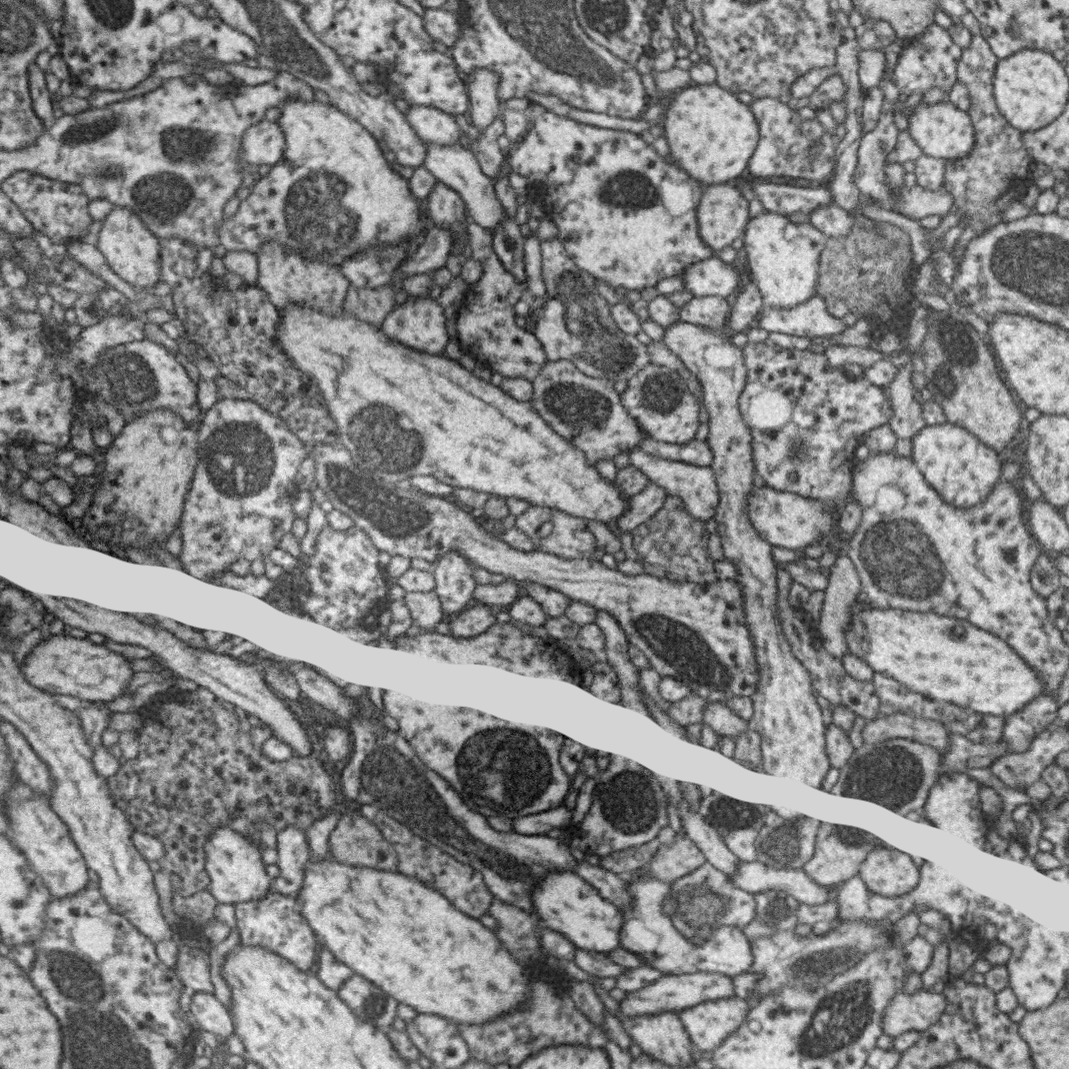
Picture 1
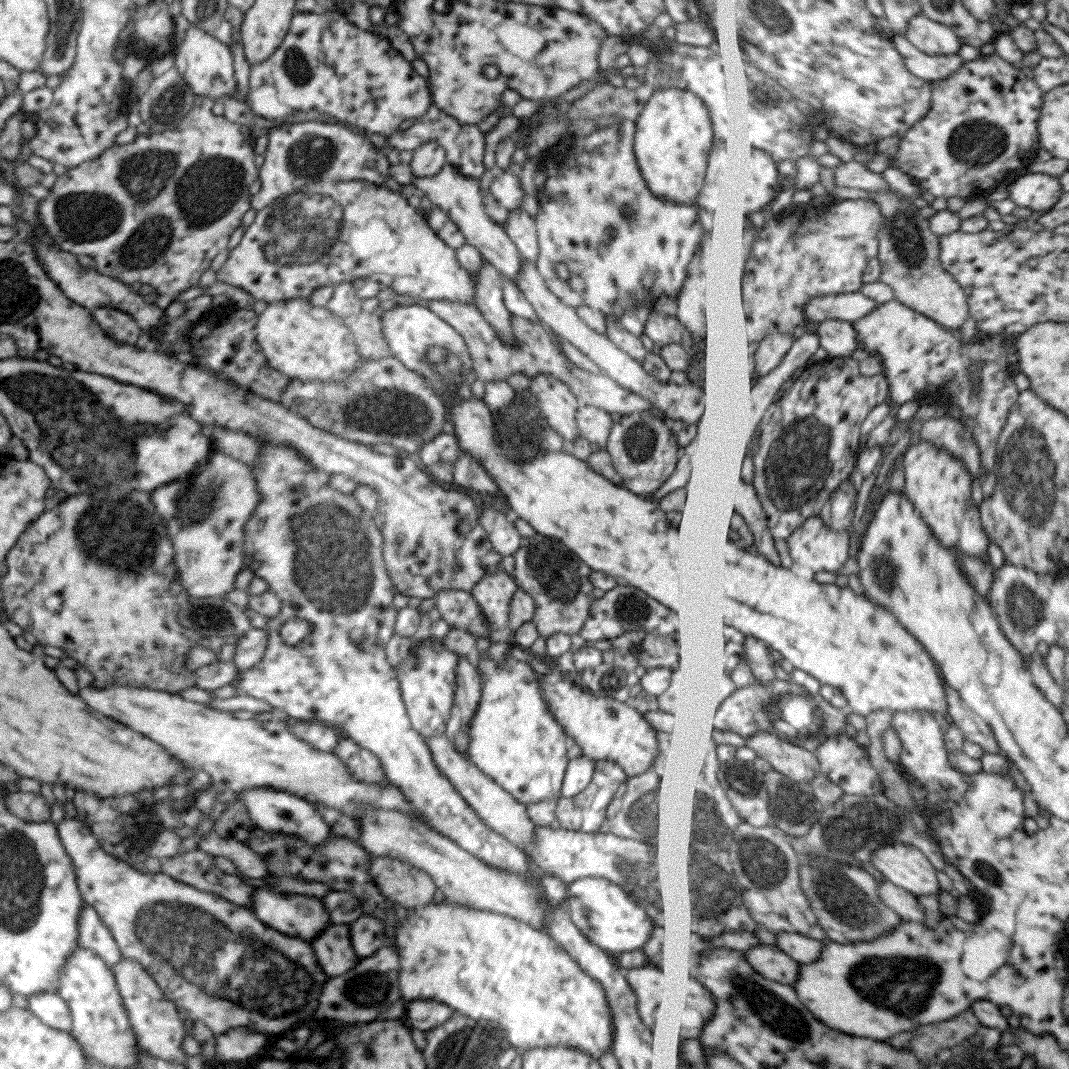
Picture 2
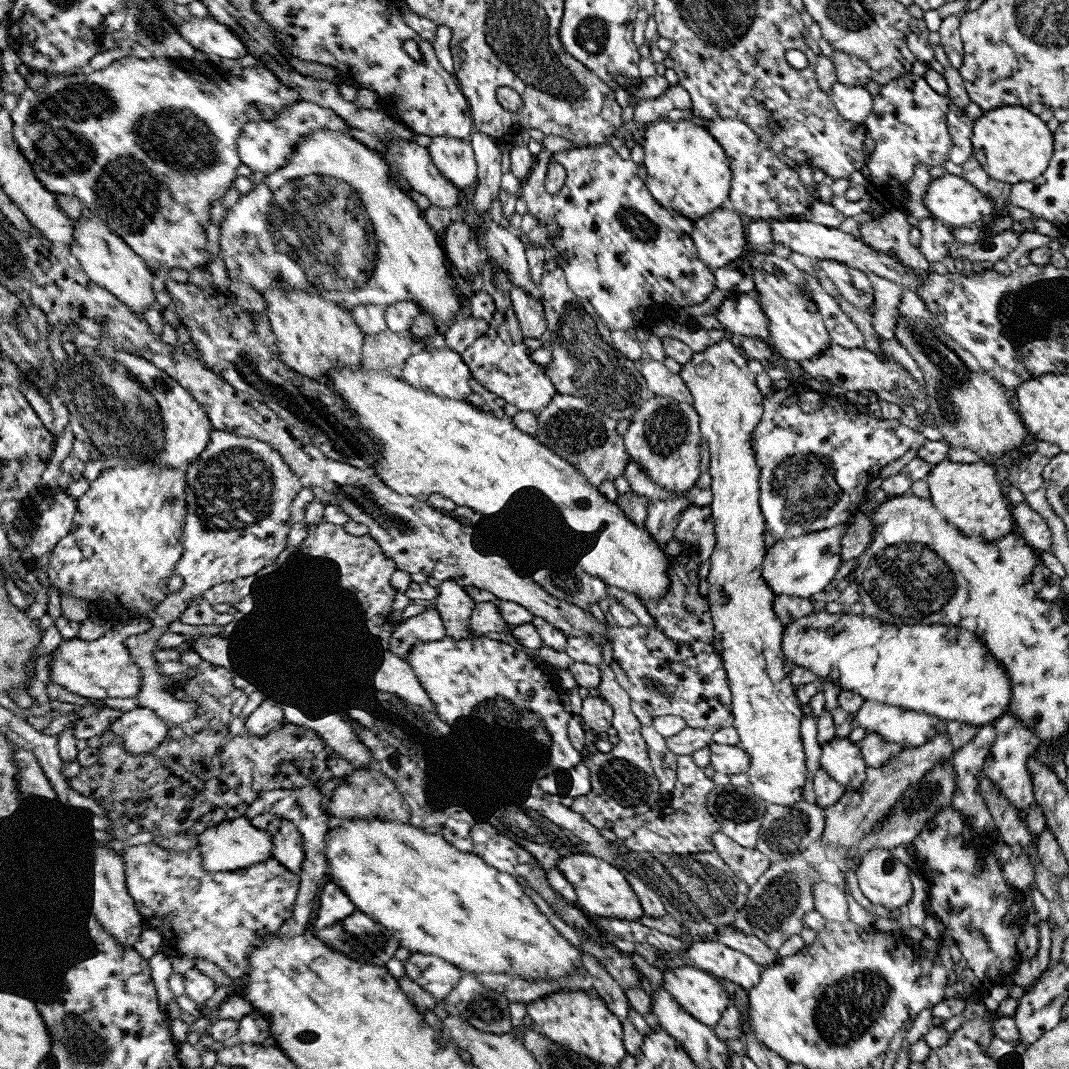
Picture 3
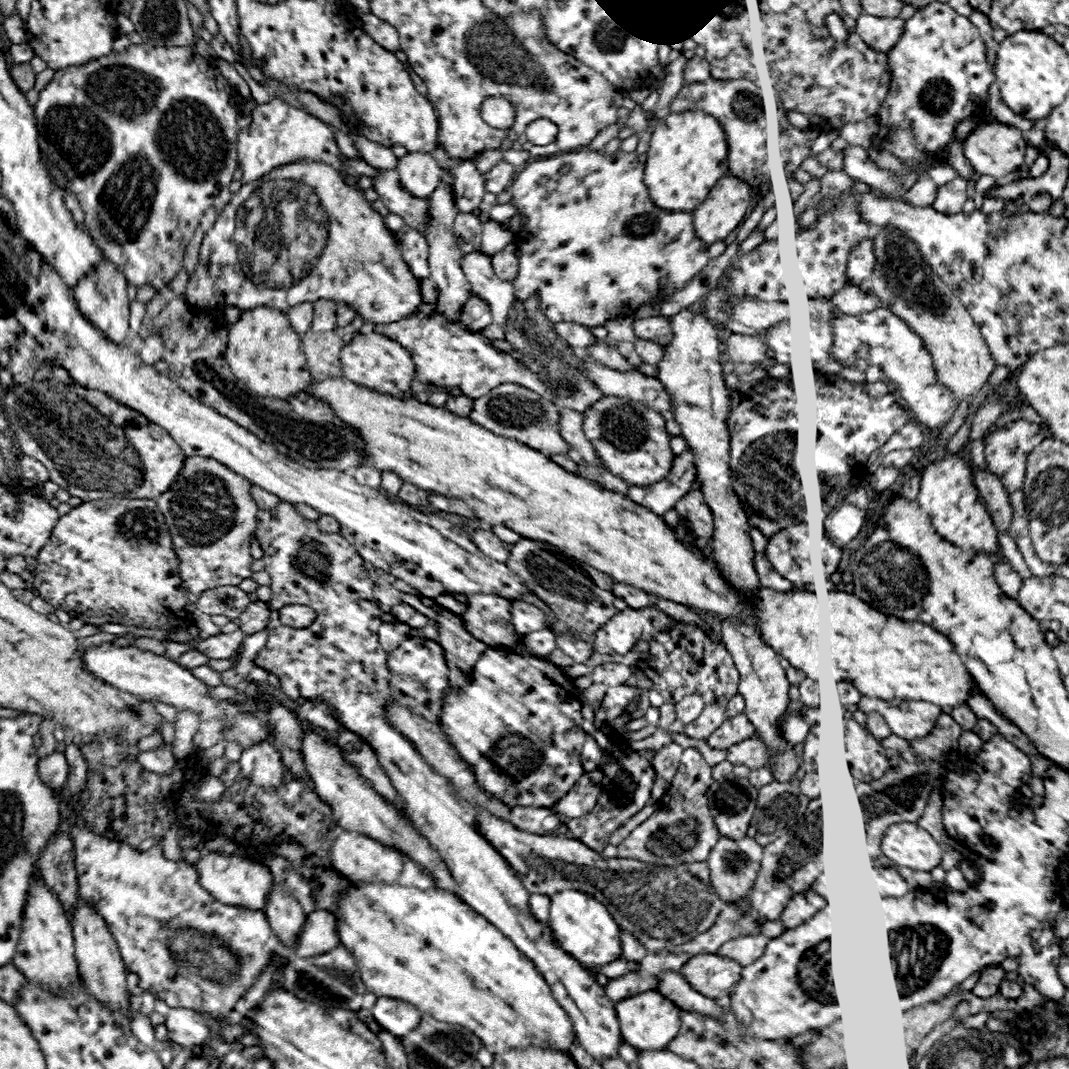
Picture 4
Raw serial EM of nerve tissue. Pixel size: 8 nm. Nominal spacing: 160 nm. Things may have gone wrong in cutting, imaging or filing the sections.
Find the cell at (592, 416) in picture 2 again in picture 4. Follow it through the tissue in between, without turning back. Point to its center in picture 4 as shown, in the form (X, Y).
(570, 424)

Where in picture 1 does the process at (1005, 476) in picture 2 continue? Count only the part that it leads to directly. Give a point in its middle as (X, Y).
(1056, 454)

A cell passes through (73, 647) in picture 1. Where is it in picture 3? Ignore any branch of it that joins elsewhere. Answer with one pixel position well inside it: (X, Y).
(98, 669)

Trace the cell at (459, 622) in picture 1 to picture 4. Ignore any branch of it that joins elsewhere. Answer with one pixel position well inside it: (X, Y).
(489, 622)

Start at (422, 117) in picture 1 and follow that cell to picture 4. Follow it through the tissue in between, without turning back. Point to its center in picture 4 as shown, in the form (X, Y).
(418, 173)

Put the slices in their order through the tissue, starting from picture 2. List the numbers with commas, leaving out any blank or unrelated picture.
2, 4, 3, 1

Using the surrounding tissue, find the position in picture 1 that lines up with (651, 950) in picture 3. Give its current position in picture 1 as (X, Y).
(648, 991)

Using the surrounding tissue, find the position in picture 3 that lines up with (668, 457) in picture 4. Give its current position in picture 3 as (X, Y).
(694, 467)

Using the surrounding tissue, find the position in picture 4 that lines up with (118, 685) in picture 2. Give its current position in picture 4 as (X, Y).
(145, 654)

